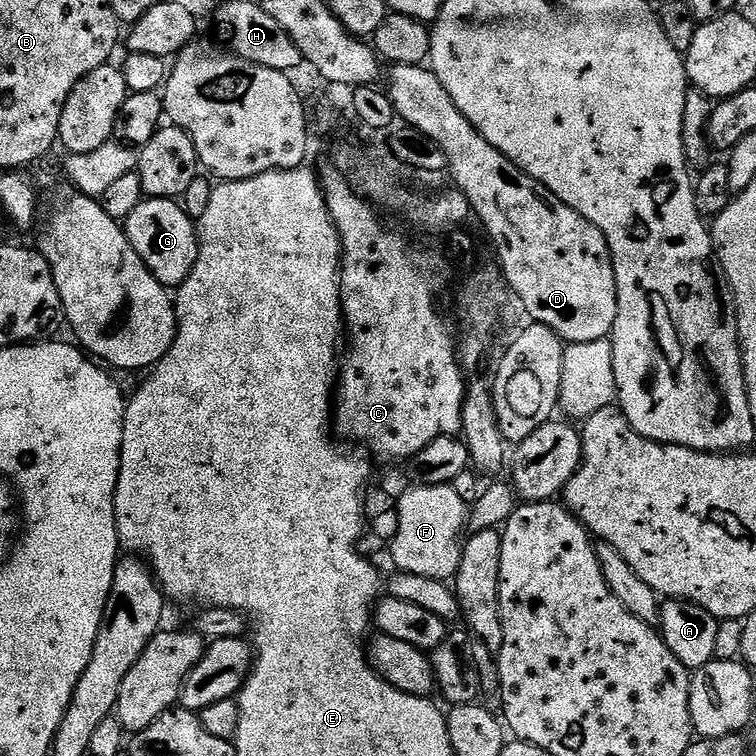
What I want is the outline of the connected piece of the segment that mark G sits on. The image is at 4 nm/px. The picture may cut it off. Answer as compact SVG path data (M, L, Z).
M146 198L122 224L130 246L134 246L138 258L142 258L154 278L158 278L158 282L169 290L179 289L180 285L186 282L198 262L200 253L197 225L193 217L191 220L176 204L179 203L175 199Z

